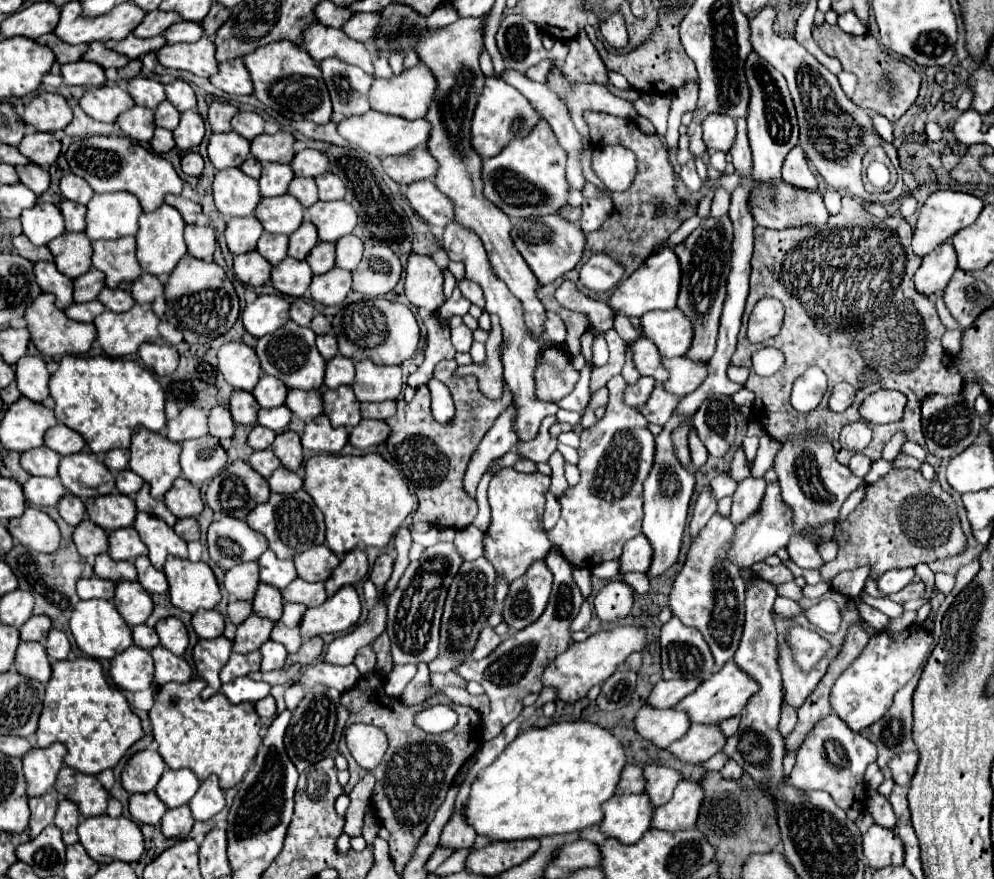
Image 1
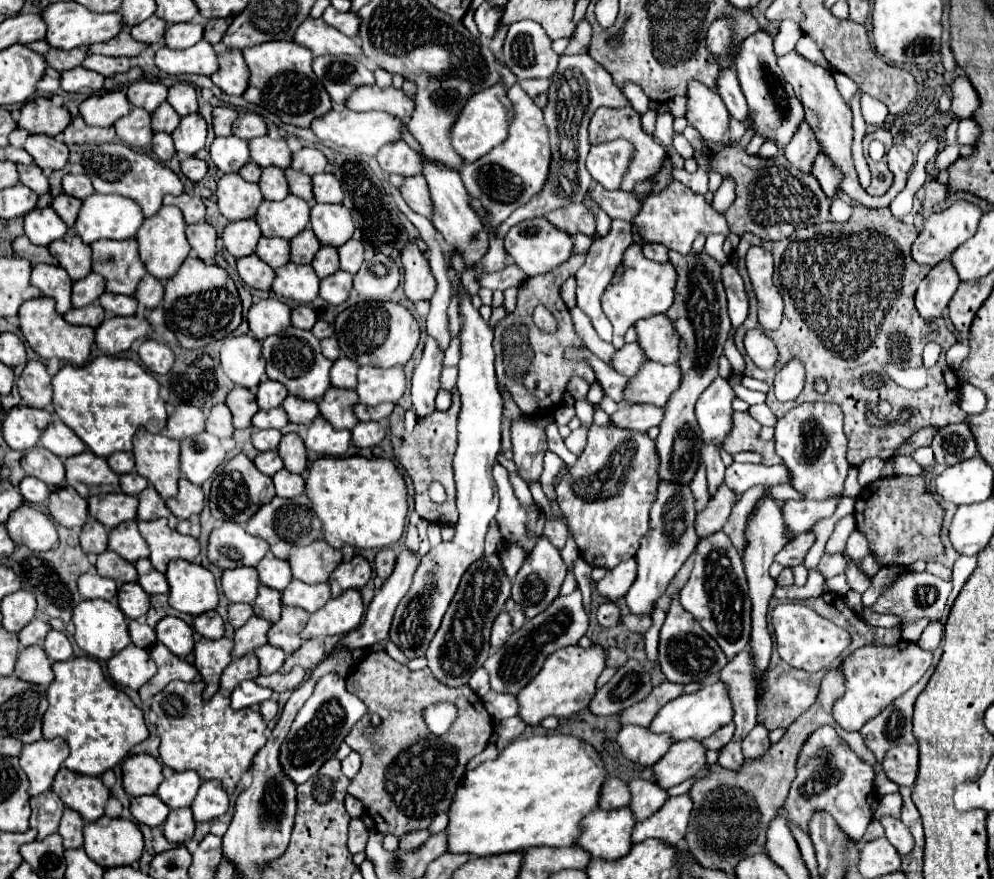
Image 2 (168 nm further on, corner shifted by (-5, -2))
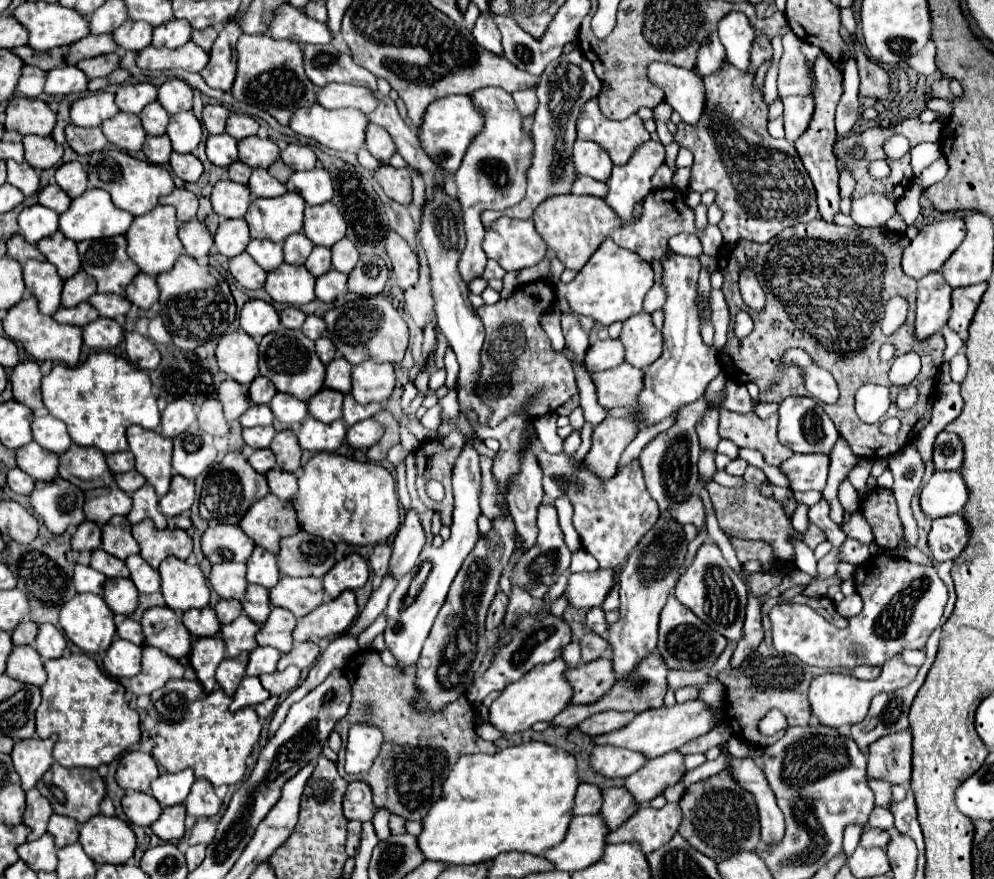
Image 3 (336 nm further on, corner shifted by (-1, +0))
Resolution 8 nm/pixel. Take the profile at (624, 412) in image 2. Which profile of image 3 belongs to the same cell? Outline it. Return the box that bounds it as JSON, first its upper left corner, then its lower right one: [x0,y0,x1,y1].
[586,416,638,478]

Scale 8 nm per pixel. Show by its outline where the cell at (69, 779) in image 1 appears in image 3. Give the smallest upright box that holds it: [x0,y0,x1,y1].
[36,762,106,824]

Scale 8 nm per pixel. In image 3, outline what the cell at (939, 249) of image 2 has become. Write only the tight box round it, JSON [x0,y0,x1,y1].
[902,218,966,280]

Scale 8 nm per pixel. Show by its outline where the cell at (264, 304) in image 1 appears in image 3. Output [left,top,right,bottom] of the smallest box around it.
[240,300,280,338]

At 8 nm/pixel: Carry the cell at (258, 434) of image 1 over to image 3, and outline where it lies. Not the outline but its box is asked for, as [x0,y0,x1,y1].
[242,426,276,448]

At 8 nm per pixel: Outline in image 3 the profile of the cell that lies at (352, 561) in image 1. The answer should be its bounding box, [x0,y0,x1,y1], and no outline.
[324,554,370,598]

